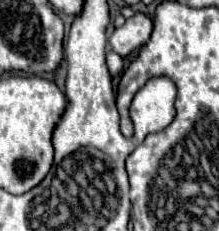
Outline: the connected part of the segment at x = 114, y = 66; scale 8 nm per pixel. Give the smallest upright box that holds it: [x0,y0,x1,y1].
[107,51,123,77]

